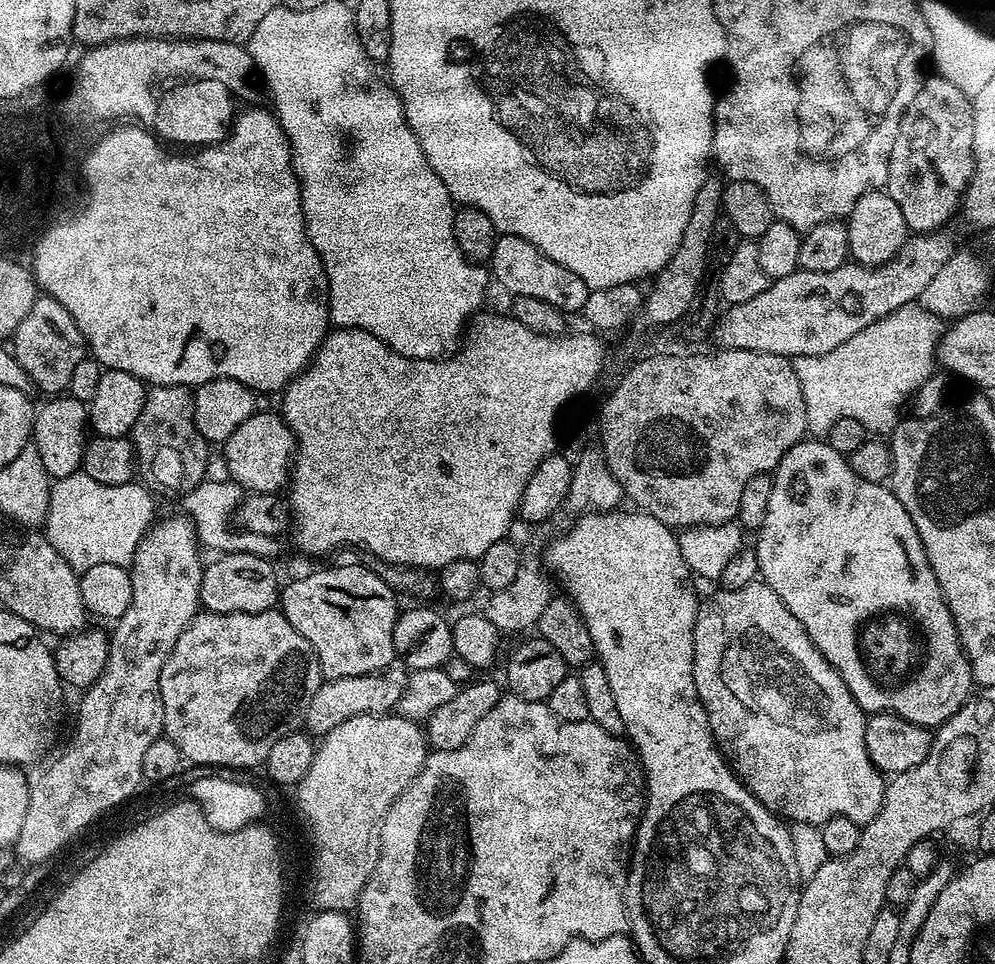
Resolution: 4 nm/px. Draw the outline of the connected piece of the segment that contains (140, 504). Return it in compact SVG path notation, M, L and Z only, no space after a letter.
M83 470L66 475L51 483L44 536L78 574L92 566L98 566L99 563L124 567L131 565L137 544L155 517L154 502L150 498L151 491L143 483L140 483L141 485L139 483L133 480L122 486L108 486L105 483L95 481Z

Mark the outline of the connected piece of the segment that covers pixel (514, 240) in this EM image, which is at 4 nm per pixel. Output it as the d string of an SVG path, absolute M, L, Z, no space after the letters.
M497 235L490 261L490 276L513 297L526 295L540 298L542 302L549 303L563 314L583 313L590 291L586 282L582 282L582 278L578 278L578 274L566 270L566 266L558 266L558 262L546 258L546 254L542 254L534 245L526 242L526 238L517 236Z

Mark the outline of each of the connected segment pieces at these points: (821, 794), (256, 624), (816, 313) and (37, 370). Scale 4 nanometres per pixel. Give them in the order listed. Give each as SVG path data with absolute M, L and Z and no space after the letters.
M757 582L750 586L742 586L742 590L730 590L729 592L720 590L717 593L717 596L710 597L705 604L703 601L696 610L696 625L692 631L694 634L692 673L694 674L694 686L698 690L698 698L708 715L712 739L716 741L720 755L727 760L728 767L736 773L736 777L747 788L748 793L762 806L769 808L775 816L779 816L785 821L823 826L836 816L841 816L859 826L870 823L882 806L886 780L870 758L866 748L866 726L864 725L866 713L860 709L858 702L850 694L846 682L842 682L842 678L832 669L829 660L814 646L810 634L806 634L802 622L798 622L798 618L794 618L794 614L790 614L786 602L782 602L782 598L778 598L778 594L774 594L774 590L769 584Z
M204 610L182 630L178 642L174 642L174 650L170 650L166 658L166 666L162 666L163 735L172 740L181 757L193 765L207 764L217 769L260 766L274 742L293 735L303 725L306 706L310 706L310 698L314 698L321 683L320 663L310 642L290 626L283 612Z
M937 230L909 235L900 253L884 264L869 266L849 262L838 270L829 272L797 270L794 274L786 274L786 278L771 281L768 288L762 290L762 294L756 295L755 298L750 298L750 302L725 307L715 325L714 336L720 339L721 349L754 350L789 358L830 354L830 350L835 350L838 346L842 346L842 342L854 338L858 330L866 330L866 326L886 318L886 314L919 301L923 290L933 281L938 270L945 266L957 251L956 240L948 230Z
M41 295L34 306L30 306L30 314L18 322L10 337L10 351L35 387L37 384L42 391L48 392L44 394L60 394L69 387L74 366L85 359L86 345L72 315L56 300Z

